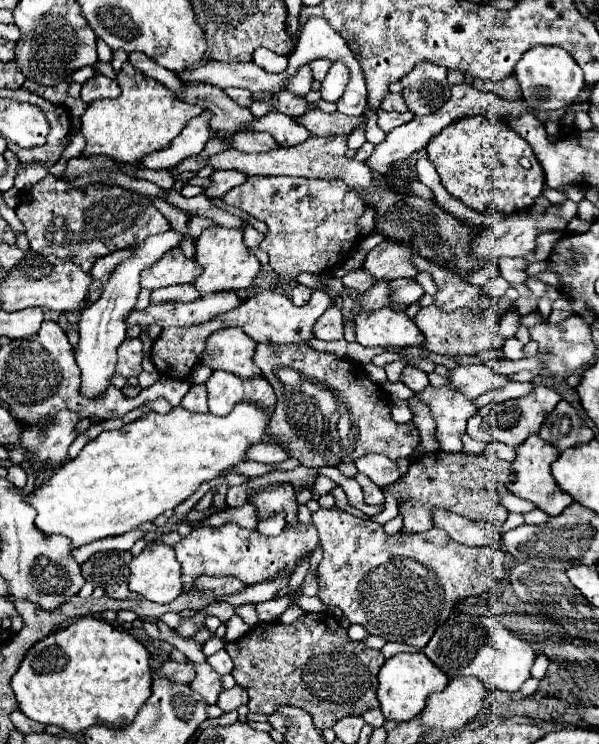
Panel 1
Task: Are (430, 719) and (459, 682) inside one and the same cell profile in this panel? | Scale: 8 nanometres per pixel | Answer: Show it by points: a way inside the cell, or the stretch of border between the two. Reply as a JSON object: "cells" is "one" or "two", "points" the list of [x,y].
{"cells":"one","points":[[454,706]]}

